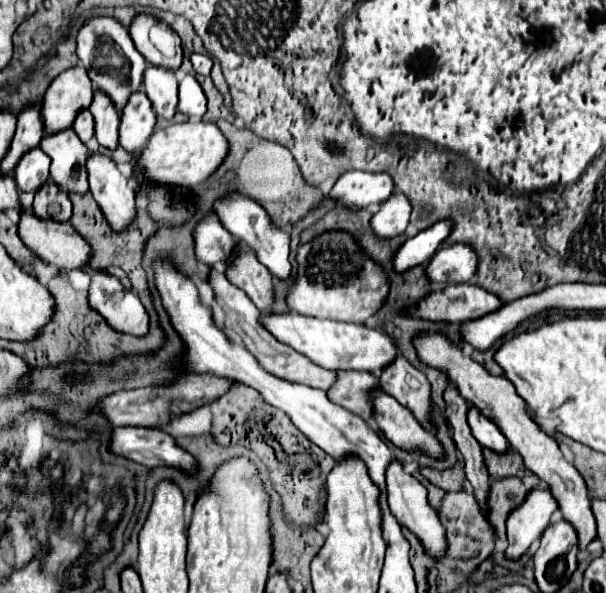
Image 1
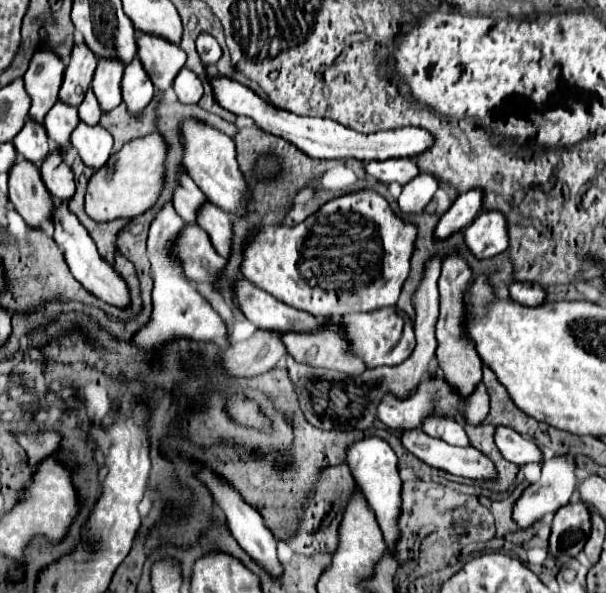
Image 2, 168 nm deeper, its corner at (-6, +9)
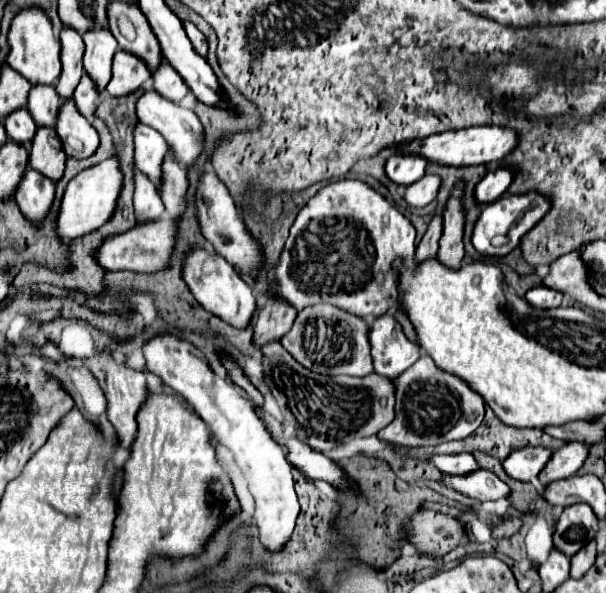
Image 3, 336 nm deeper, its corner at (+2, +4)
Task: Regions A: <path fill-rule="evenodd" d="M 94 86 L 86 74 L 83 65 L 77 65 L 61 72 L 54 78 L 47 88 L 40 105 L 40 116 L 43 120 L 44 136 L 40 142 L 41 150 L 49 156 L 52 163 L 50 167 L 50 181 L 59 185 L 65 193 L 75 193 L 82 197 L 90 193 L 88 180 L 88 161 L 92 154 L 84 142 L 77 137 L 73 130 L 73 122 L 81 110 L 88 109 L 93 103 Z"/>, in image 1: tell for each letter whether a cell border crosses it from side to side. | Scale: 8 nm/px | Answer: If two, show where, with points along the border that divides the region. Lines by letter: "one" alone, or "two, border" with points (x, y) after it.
A: two, border (71, 128), (68, 127), (61, 131), (44, 135)

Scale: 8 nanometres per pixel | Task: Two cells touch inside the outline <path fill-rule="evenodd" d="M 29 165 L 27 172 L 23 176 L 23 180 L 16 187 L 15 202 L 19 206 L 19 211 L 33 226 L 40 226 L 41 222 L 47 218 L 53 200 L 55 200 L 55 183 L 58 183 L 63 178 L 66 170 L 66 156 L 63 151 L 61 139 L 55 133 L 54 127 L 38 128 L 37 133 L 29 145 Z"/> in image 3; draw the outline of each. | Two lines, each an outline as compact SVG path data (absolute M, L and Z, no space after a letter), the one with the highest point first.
M54 127L38 128L29 145L29 165L38 174L58 183L66 170L66 156Z
M28 167L19 187L16 187L14 199L23 217L33 226L40 226L47 218L55 200L55 189L52 179Z

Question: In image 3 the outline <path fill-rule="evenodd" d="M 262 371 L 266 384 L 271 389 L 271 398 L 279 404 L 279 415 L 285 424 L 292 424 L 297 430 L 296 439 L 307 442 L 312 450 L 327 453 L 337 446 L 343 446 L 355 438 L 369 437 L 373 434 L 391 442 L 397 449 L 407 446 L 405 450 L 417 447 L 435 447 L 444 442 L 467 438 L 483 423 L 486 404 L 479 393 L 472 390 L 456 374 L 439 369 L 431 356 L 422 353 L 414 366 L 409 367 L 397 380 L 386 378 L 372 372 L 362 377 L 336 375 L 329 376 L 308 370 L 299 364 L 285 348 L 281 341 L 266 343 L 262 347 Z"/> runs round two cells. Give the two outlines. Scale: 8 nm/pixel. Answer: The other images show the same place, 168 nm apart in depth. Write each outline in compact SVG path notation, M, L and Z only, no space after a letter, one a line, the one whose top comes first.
M281 341L266 343L262 353L263 378L271 389L271 398L279 404L281 420L295 426L296 439L307 442L312 450L327 453L355 438L376 435L395 419L397 380L375 372L362 377L312 372L299 364Z
M423 352L414 366L409 367L398 377L395 419L376 435L391 442L397 449L403 449L400 446L407 446L405 449L407 451L417 447L435 447L444 442L462 440L475 433L478 426L483 423L485 408L486 404L479 393L472 390L463 379L456 377L456 374L439 369L431 356Z

